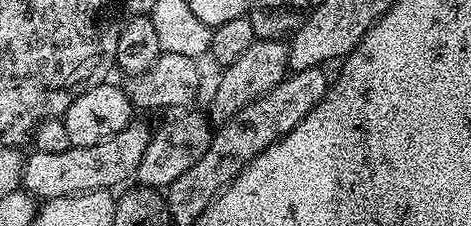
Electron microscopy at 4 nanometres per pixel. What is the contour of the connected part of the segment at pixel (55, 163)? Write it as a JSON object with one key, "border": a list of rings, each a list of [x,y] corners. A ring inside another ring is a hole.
{"border":[[[132,120],[116,136],[108,136],[100,144],[91,146],[70,146],[64,152],[40,152],[34,150],[25,155],[26,163],[22,172],[21,189],[36,200],[63,198],[82,194],[85,190],[113,191],[134,178],[136,168],[144,156],[144,148],[150,143],[151,127],[138,120]]]}

